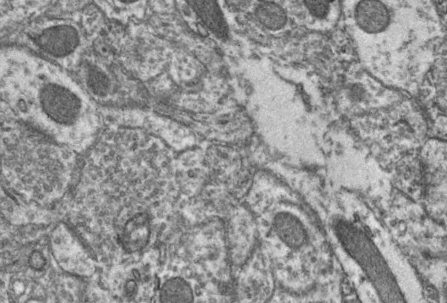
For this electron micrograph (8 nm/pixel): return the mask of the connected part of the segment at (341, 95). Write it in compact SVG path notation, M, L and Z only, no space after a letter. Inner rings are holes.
M358 61L343 62L345 78L337 93L337 113L357 116L386 109L405 95L381 84Z

